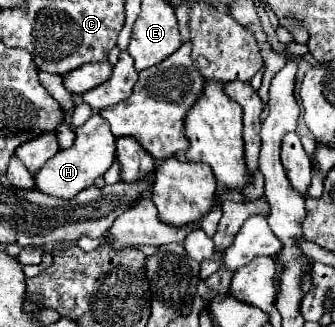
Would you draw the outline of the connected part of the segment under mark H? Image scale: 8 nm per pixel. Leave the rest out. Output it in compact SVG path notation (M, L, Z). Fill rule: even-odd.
M95 112L83 126L75 128L73 144L69 148L59 150L49 162L45 162L45 166L41 166L41 170L33 174L33 180L37 190L41 190L43 194L51 194L57 198L73 198L81 190L93 186L95 178L103 176L113 162L115 162L115 138L109 130L109 122L105 122L105 118L101 118Z

